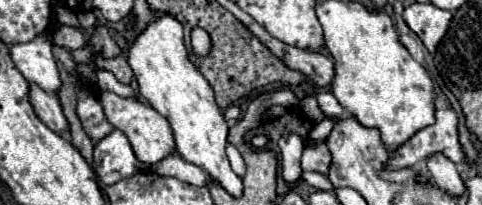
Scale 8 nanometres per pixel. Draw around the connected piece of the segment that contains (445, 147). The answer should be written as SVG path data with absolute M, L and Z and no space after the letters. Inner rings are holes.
M436 110L436 124L416 132L404 146L394 152L384 168L412 168L414 164L426 162L438 152L456 164L466 162L466 154L458 140L458 116L454 110Z

